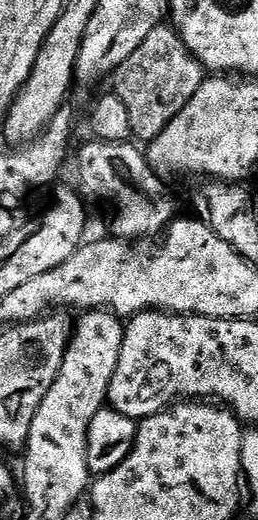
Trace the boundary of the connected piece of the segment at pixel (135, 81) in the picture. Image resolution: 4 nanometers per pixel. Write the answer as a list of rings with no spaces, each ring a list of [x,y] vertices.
[[[160,26],[136,46],[136,51],[113,73],[113,95],[124,102],[128,114],[130,131],[138,142],[149,142],[162,133],[164,126],[188,106],[192,94],[200,90],[204,79],[204,69],[195,56],[184,46],[184,42],[173,27]]]

